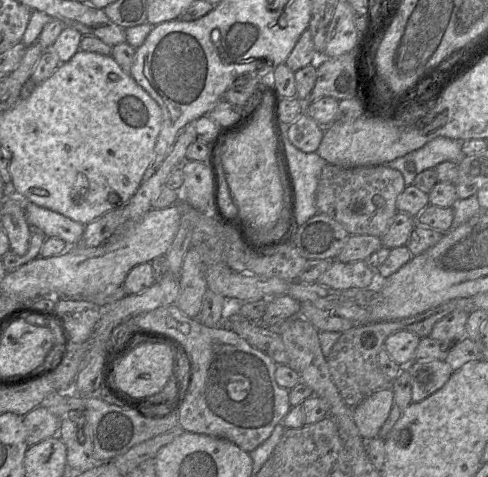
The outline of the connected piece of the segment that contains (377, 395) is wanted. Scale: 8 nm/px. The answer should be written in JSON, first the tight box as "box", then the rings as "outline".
{"box":[353,389,393,440],"outline":[[[385,389],[371,394],[353,408],[354,422],[364,440],[378,437],[393,405],[393,391]]]}

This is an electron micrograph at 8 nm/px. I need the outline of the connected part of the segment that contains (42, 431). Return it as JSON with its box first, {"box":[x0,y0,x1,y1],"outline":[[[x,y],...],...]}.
{"box":[23,406,61,446],"outline":[[[39,406],[23,416],[23,424],[26,430],[26,443],[33,446],[47,438],[57,436],[61,418]]]}

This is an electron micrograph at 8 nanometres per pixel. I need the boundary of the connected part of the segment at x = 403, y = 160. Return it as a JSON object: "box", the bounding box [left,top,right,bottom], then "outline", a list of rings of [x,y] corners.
{"box":[383,137,464,186],"outline":[[[437,137],[423,147],[383,165],[400,171],[405,185],[410,186],[413,185],[416,176],[427,169],[434,169],[443,162],[458,163],[464,157],[461,143],[457,140]]]}

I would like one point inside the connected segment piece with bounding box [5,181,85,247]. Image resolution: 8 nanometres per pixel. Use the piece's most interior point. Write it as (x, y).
(52, 224)

